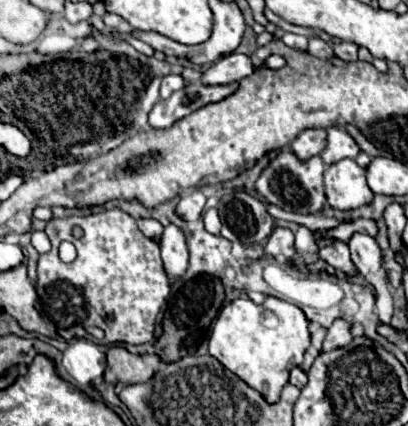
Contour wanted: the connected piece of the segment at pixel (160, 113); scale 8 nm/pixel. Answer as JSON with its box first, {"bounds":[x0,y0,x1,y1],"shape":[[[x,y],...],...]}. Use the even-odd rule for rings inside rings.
{"bounds":[149,82,237,128],"shape":[[[191,82],[185,88],[171,94],[167,100],[159,100],[153,110],[149,112],[149,126],[151,128],[169,128],[183,116],[191,114],[193,110],[209,104],[219,102],[221,98],[227,98],[233,90],[237,90],[237,84],[227,86],[201,86],[199,82]]]}

